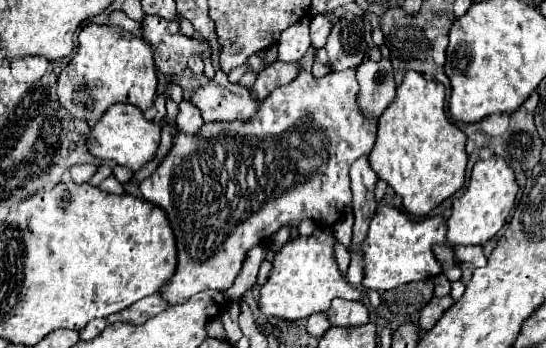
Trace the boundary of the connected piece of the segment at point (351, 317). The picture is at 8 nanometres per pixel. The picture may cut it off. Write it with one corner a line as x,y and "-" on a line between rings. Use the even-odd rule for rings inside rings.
334,299
332,307
328,309
328,317
336,327
354,327
368,323
368,307
362,301

